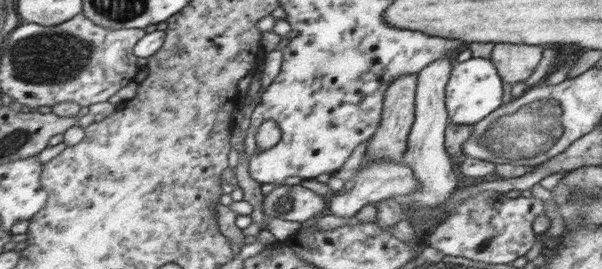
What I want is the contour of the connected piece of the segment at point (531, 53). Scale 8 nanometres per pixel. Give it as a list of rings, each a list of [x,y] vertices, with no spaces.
[[[497,43],[490,60],[496,65],[501,81],[515,84],[525,82],[543,58],[543,49],[535,45]]]

